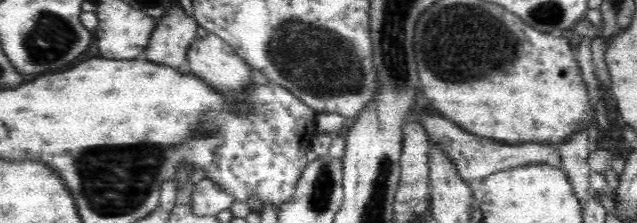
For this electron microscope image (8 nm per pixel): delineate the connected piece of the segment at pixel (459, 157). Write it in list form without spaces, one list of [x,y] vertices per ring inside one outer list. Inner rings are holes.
[[[424,111],[419,112],[417,118],[419,118],[419,123],[429,135],[429,143],[440,144],[446,150],[447,156],[450,156],[454,166],[458,169],[459,178],[465,182],[469,180],[484,180],[491,174],[499,173],[500,171],[505,171],[516,166],[543,163],[550,164],[559,169],[562,165],[562,156],[559,156],[558,148],[554,144],[524,143],[513,145],[510,143],[501,143],[494,139],[487,139],[466,132],[440,115],[432,116]]]

